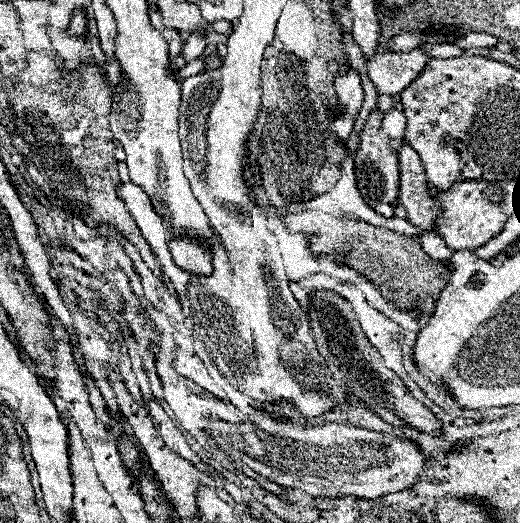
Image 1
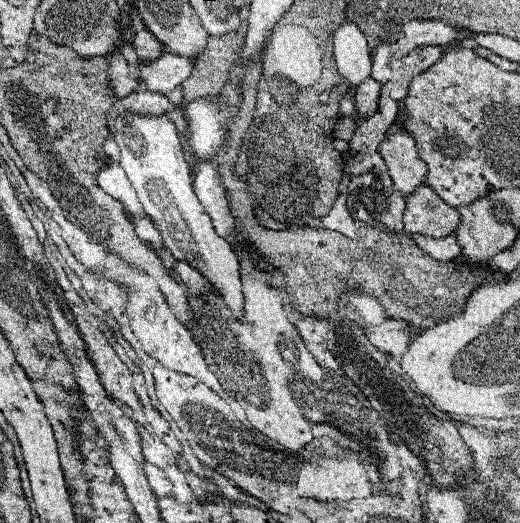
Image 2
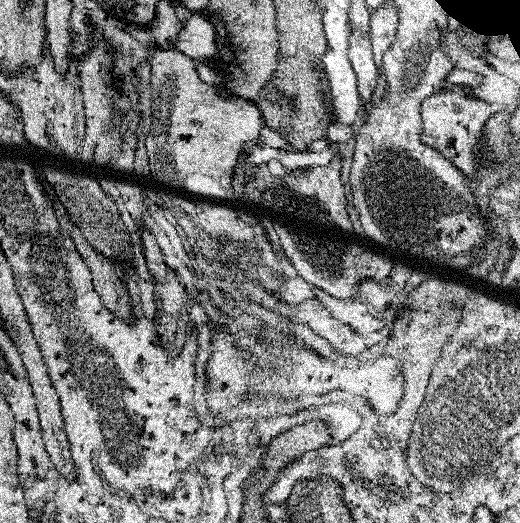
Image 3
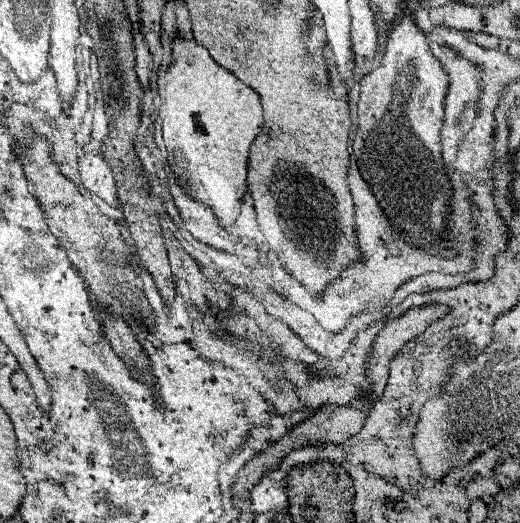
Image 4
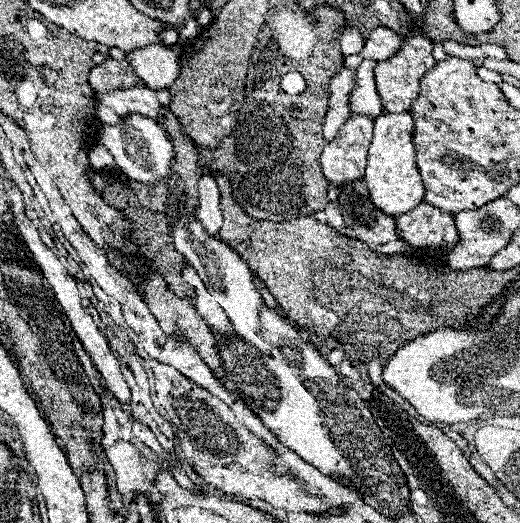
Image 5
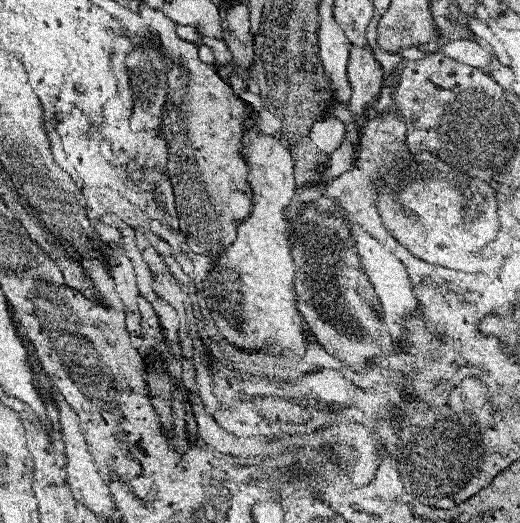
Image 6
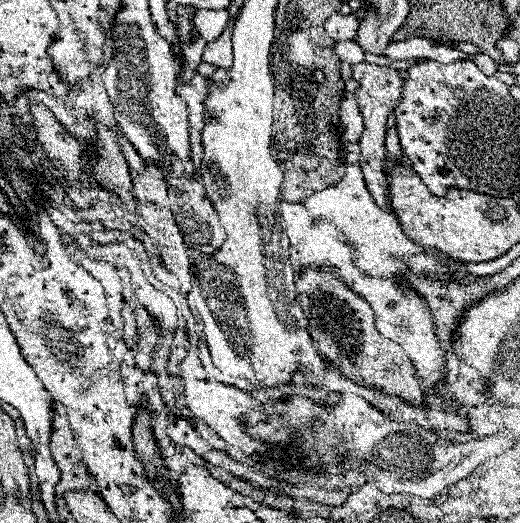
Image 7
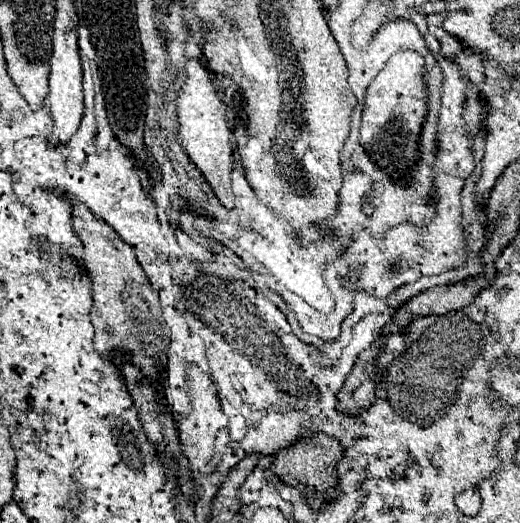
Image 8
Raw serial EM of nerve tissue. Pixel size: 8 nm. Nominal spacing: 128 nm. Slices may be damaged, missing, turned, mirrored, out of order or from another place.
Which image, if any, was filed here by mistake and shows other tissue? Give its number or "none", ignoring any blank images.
none

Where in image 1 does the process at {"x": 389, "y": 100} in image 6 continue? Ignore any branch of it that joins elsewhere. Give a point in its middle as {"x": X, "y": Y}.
{"x": 422, "y": 210}

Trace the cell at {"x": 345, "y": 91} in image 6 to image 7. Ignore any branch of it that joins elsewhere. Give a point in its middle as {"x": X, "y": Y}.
{"x": 350, "y": 52}

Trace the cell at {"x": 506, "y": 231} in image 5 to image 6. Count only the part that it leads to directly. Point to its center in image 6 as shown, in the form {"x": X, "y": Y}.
{"x": 423, "y": 204}

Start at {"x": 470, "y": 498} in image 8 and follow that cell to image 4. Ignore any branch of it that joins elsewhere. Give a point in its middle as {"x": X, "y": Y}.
{"x": 478, "y": 511}

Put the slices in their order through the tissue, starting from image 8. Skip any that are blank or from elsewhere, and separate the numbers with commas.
8, 4, 3, 6, 7, 1, 2, 5

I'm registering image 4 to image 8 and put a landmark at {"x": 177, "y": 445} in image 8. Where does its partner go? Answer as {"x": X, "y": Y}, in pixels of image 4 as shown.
{"x": 177, "y": 445}

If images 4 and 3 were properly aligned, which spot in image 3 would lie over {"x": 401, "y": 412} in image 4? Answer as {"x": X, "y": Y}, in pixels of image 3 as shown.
{"x": 409, "y": 397}

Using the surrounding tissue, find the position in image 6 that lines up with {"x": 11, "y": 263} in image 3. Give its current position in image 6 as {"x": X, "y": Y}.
{"x": 7, "y": 284}

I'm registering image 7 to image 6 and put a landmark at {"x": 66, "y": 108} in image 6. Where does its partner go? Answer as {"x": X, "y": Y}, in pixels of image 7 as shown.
{"x": 52, "y": 107}

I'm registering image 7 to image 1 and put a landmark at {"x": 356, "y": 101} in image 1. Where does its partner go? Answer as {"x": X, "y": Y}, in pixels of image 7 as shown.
{"x": 356, "y": 115}

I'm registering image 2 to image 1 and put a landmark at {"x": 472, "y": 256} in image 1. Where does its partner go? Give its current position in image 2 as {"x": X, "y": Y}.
{"x": 481, "y": 258}

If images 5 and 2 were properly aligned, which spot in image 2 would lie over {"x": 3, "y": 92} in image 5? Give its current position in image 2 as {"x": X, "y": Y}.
{"x": 12, "y": 119}

